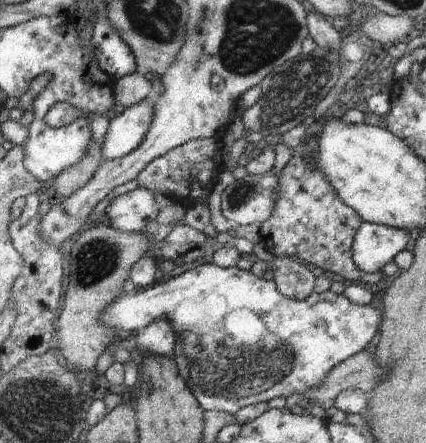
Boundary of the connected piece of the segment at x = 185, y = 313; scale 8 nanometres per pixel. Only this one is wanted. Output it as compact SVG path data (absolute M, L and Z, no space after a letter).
M204 264L195 269L184 270L182 273L172 275L171 279L161 283L158 281L153 287L139 289L138 291L125 294L114 301L102 315L102 323L108 327L114 327L114 331L118 331L121 336L124 336L132 331L143 331L150 323L156 319L166 317L176 333L176 345L174 345L173 359L177 361L177 365L181 375L184 377L190 392L200 405L203 412L207 410L216 412L226 412L233 416L240 409L248 405L255 405L260 402L269 402L275 397L287 399L293 393L303 394L304 391L310 391L314 387L322 387L322 381L326 379L326 375L331 369L343 363L346 359L357 355L359 352L365 351L369 343L374 339L376 331L382 324L382 315L384 315L384 306L381 301L373 300L369 305L361 307L360 305L350 302L343 294L336 295L331 290L326 293L313 292L308 299L304 301L296 301L296 299L288 299L280 294L273 281L262 281L256 275L249 271L243 271L237 266L232 268L222 268L215 264Z

